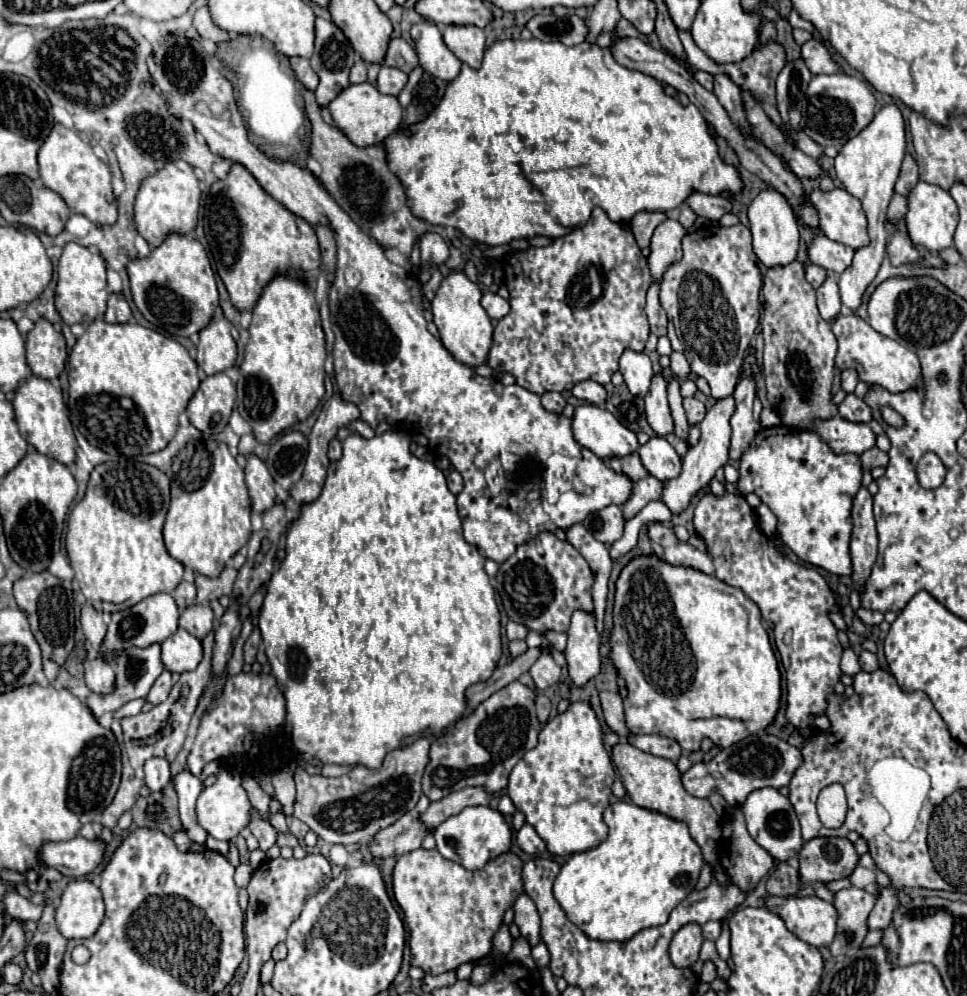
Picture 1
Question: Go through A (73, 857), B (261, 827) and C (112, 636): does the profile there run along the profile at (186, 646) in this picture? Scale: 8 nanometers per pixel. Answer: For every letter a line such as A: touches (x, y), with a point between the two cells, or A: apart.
A: apart
B: apart
C: touches (170, 635)

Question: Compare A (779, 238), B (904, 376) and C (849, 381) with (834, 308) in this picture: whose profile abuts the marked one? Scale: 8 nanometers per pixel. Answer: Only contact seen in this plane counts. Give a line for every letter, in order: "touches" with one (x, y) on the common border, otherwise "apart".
A: apart
B: touches (836, 317)
C: apart

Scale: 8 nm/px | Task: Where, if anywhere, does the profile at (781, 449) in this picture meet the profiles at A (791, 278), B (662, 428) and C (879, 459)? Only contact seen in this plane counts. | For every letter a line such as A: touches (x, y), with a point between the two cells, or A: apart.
A: touches (796, 427)
B: apart
C: touches (861, 463)

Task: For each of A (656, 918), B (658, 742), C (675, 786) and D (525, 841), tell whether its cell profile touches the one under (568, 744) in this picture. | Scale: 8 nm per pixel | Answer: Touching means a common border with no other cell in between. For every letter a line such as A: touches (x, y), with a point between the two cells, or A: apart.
A: touches (602, 840)
B: apart
C: touches (613, 765)
D: touches (538, 835)

